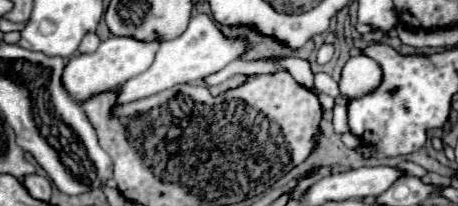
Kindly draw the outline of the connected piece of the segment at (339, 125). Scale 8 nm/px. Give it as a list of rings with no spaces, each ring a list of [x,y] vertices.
[[[335,105],[335,109],[333,109],[333,127],[339,135],[347,131],[347,113],[345,113],[345,107],[341,107],[341,105]]]

